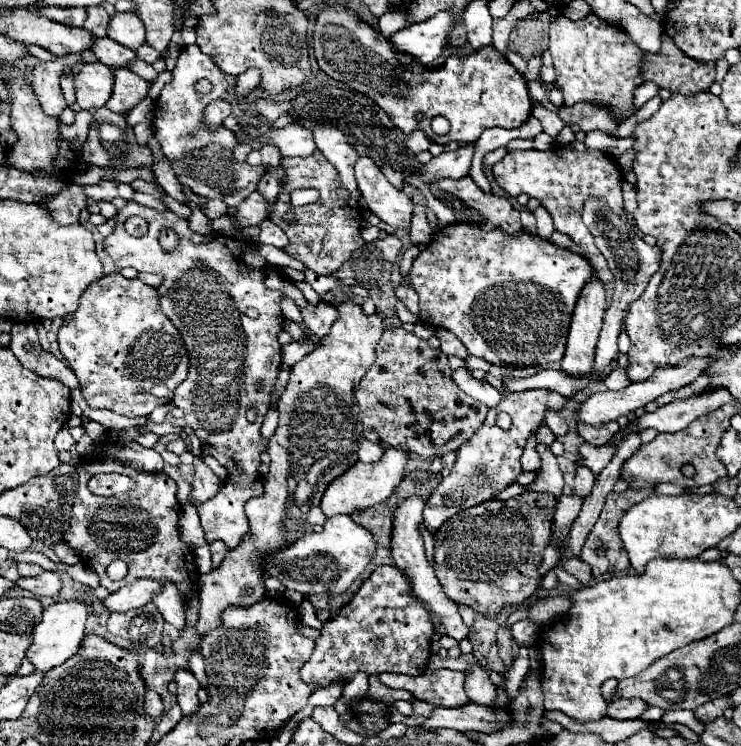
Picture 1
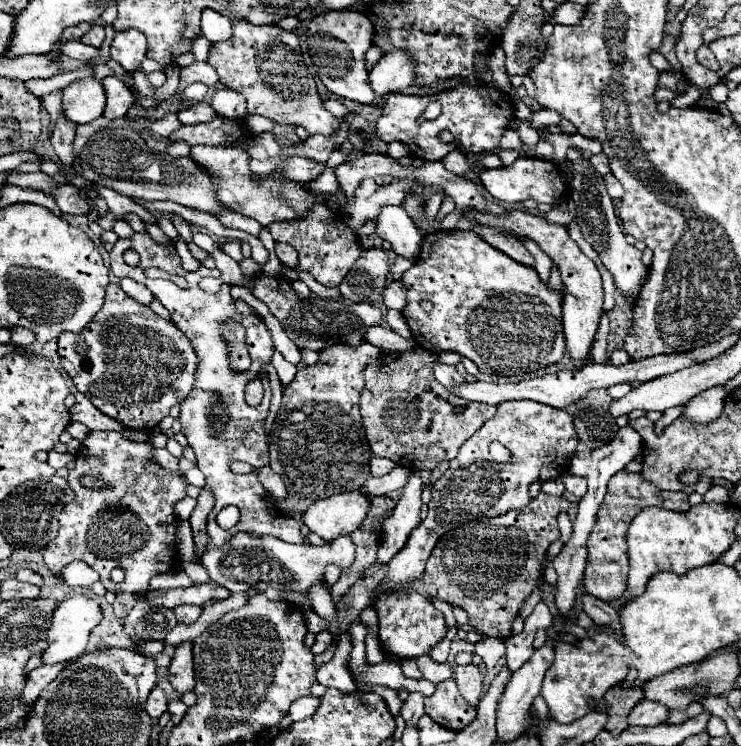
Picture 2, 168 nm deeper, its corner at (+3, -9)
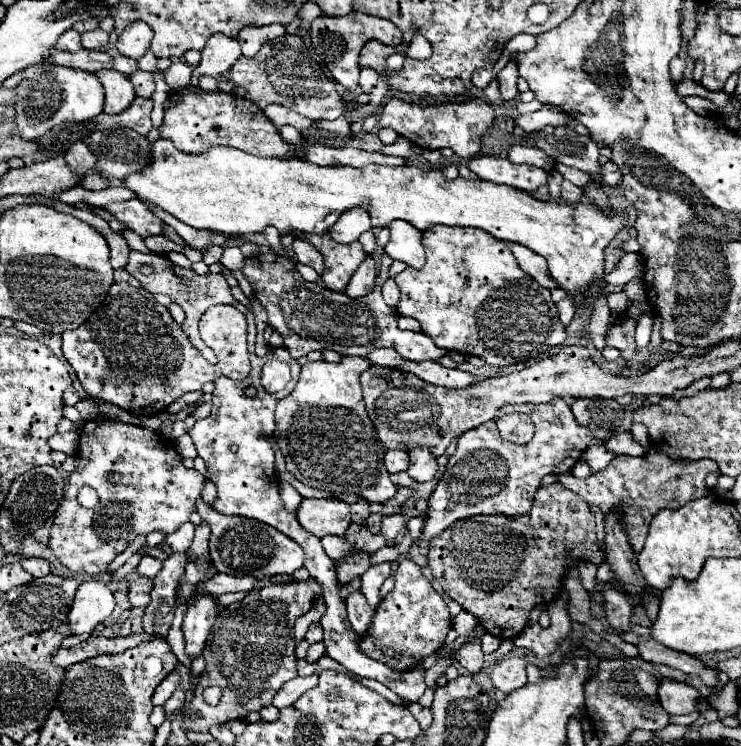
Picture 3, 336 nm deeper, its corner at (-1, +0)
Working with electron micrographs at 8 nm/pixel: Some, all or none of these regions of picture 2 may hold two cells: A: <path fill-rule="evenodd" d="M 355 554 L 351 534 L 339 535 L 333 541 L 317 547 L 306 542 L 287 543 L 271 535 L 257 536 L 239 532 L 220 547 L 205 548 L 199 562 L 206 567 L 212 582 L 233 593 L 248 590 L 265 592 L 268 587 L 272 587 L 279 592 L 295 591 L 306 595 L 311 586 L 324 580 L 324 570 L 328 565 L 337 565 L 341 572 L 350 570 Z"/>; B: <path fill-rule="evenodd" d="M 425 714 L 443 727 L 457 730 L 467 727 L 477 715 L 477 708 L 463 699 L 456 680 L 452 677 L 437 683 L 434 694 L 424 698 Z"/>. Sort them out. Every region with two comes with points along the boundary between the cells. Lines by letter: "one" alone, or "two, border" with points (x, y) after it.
A: one
B: one

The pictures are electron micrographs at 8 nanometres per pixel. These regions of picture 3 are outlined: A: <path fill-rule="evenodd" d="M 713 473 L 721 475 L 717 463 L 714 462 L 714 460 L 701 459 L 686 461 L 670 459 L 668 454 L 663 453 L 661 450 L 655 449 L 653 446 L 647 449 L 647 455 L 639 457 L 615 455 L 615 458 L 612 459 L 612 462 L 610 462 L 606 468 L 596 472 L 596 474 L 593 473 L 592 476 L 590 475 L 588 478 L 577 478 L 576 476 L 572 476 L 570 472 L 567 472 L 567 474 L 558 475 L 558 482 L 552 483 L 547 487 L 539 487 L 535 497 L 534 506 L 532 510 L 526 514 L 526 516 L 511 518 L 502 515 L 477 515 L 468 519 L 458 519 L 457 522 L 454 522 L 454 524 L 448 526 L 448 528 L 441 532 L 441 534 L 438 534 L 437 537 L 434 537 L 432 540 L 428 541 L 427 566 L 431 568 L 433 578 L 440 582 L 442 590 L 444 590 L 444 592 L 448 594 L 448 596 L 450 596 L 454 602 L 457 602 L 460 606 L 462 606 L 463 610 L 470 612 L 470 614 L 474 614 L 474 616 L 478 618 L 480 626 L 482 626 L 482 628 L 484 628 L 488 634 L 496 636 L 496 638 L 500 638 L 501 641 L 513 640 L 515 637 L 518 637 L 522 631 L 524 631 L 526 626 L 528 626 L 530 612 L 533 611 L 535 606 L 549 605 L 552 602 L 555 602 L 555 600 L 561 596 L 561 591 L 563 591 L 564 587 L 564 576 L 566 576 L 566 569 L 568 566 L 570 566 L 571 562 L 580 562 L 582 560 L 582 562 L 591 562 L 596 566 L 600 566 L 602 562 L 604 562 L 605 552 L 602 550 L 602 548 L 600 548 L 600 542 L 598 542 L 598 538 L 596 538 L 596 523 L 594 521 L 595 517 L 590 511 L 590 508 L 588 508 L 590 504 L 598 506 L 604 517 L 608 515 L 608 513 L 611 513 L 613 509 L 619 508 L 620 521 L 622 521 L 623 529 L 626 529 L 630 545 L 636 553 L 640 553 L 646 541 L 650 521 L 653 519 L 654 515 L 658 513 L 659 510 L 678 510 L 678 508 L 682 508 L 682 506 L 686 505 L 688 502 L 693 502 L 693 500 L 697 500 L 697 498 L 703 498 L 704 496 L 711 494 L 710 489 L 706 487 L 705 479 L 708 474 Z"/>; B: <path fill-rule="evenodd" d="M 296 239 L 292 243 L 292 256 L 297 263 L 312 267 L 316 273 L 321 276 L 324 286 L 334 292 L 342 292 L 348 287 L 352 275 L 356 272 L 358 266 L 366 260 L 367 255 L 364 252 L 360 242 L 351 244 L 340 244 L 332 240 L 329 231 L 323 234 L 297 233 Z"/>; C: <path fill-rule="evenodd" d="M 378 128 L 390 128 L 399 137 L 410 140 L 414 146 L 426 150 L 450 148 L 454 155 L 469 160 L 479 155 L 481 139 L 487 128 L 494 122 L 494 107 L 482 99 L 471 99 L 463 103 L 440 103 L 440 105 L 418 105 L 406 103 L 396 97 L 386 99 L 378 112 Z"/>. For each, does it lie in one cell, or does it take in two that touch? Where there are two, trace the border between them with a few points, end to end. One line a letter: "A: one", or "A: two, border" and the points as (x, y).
A: two, border (558, 483), (577, 493), (588, 505)
B: two, border (296, 237), (309, 241), (321, 254), (323, 259), (321, 275)
C: one

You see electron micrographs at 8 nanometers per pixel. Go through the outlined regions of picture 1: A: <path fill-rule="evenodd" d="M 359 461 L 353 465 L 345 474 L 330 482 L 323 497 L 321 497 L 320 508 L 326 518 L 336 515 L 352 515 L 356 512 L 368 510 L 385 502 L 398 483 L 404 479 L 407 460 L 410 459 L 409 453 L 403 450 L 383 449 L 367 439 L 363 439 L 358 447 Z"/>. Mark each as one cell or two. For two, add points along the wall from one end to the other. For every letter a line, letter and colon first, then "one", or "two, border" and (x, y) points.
A: two, border (385, 450), (378, 461), (359, 461)

